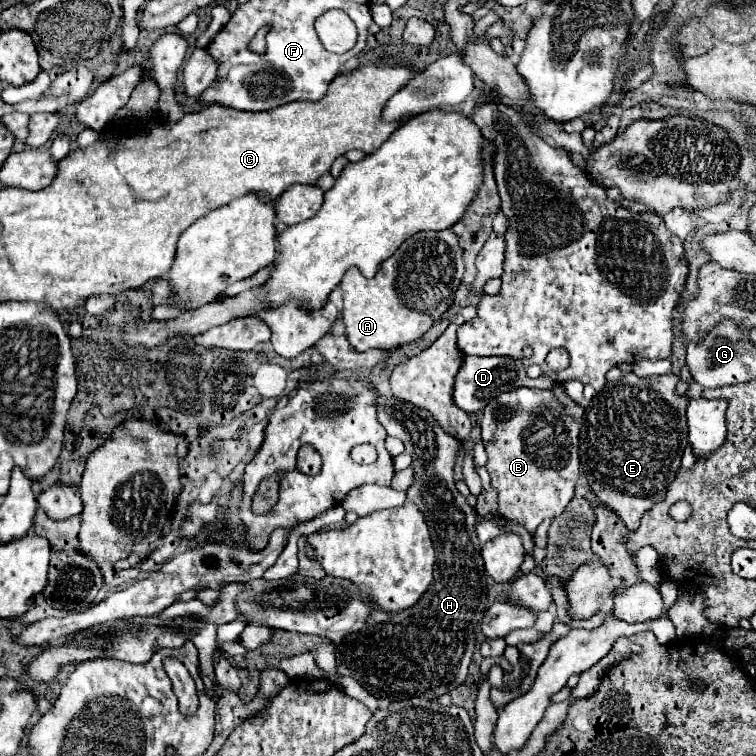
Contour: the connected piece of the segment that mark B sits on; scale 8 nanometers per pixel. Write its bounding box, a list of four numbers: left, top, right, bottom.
[480,387,580,533]

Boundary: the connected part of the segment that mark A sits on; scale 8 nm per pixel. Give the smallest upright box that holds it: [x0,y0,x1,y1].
[340,229,464,351]

